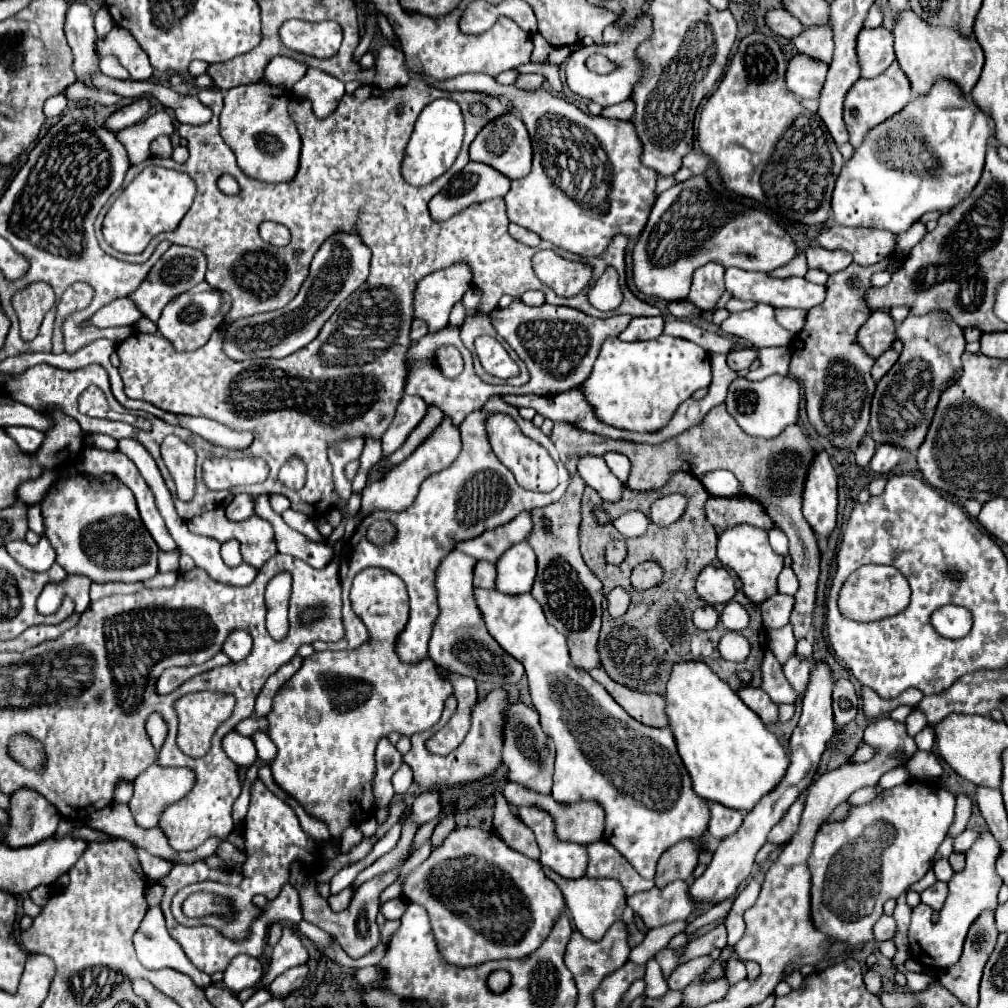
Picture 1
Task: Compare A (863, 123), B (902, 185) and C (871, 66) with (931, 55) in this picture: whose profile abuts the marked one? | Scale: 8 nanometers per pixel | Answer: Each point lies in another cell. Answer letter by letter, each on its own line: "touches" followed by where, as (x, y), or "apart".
A: touches (905, 76)
B: touches (945, 78)
C: touches (893, 44)

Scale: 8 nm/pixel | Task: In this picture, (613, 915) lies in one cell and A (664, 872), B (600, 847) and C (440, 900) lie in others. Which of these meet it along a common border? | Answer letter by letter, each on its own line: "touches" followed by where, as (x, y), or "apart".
A: apart
B: touches (611, 878)
C: touches (560, 891)

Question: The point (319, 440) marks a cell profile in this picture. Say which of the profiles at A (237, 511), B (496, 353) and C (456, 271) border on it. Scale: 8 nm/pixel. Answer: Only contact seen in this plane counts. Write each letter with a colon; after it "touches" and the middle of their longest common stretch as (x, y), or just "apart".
A: touches (246, 493)
B: touches (514, 362)
C: touches (440, 270)

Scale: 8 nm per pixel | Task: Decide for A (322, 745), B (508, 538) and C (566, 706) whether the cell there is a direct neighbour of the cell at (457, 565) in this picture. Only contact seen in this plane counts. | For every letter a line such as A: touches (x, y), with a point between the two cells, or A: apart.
A: touches (433, 661)
B: touches (466, 554)
C: touches (493, 637)

